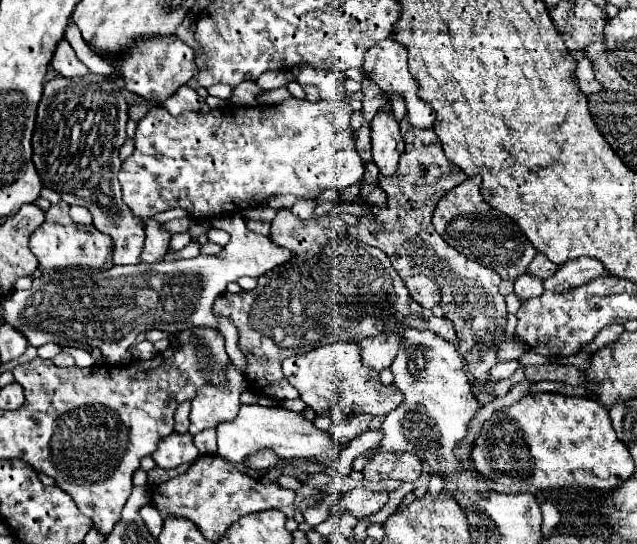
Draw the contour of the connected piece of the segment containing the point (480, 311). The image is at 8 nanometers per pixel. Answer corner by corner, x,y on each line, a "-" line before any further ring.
405,117
399,121
399,127
405,149
401,153
397,173
377,181
377,187
381,187
387,195
387,205
369,205
369,211
363,213
359,223
349,227
347,233
357,241
379,247
383,253
387,253
401,279
421,273
435,281
435,285
441,289
441,309
445,311
445,317
453,321
457,331
457,351
463,355
467,371
473,375
473,383
485,385
489,369
497,363
497,349
503,341
507,323
505,299
497,291
501,277
489,271
489,267
483,267
455,251
443,241
431,223
433,209
441,195
459,185
467,175
457,165
447,161
441,141
433,129
413,127
409,121
405,121

